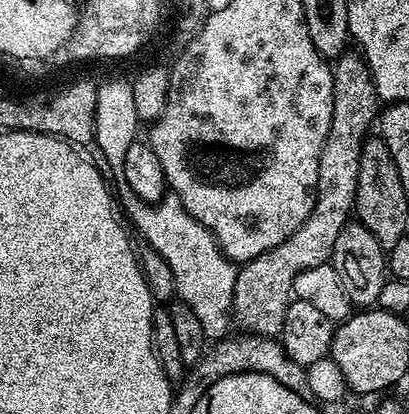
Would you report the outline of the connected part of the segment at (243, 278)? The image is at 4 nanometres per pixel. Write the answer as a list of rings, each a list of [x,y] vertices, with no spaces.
[[[345,51],[344,55],[335,61],[332,68],[332,81],[334,82],[334,110],[332,111],[330,130],[326,134],[326,142],[320,151],[316,201],[306,222],[302,222],[302,226],[298,226],[298,230],[294,230],[294,234],[290,234],[290,238],[283,240],[277,248],[271,248],[258,254],[258,258],[247,261],[237,271],[234,282],[234,298],[232,299],[232,319],[235,327],[240,327],[238,329],[241,333],[279,337],[282,326],[286,322],[286,310],[294,299],[292,295],[294,278],[298,274],[302,274],[302,270],[310,270],[314,266],[322,266],[331,261],[334,242],[338,242],[338,234],[350,223],[350,217],[356,207],[356,179],[360,165],[360,150],[364,147],[365,139],[369,135],[368,127],[371,124],[373,127],[374,121],[377,119],[378,97],[368,63],[359,51]]]

